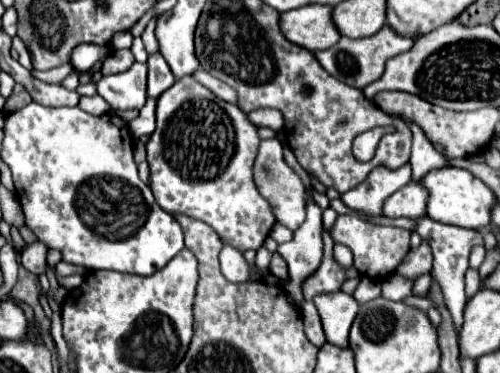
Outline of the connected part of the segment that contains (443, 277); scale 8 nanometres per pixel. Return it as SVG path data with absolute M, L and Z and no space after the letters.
M422 216L420 220L414 220L414 230L422 240L426 240L432 248L432 256L434 256L434 268L432 268L432 276L438 280L438 284L442 286L448 310L452 312L452 318L456 322L456 330L460 330L462 324L462 310L466 304L466 294L464 294L464 272L466 272L466 264L468 264L468 254L470 248L476 244L482 244L482 236L476 230L466 230L466 228L458 228L458 226L448 226L448 224L440 224L430 220L428 216Z

